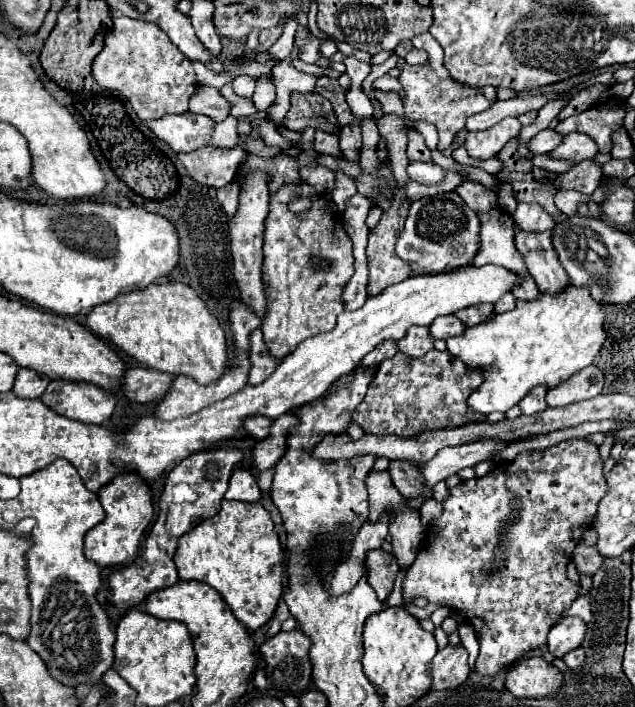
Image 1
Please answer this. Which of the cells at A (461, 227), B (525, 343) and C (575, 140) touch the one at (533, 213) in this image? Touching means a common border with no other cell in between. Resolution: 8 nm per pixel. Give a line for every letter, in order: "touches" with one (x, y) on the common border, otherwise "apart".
A: apart
B: apart
C: apart

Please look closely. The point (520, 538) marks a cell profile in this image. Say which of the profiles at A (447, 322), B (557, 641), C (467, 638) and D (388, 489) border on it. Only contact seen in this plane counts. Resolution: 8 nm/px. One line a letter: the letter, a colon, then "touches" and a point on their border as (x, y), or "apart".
A: apart
B: touches (550, 630)
C: touches (476, 640)
D: touches (414, 559)

